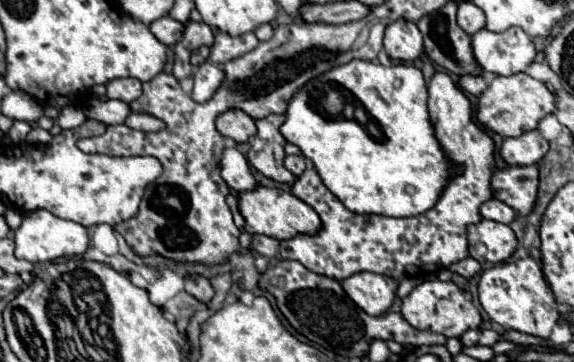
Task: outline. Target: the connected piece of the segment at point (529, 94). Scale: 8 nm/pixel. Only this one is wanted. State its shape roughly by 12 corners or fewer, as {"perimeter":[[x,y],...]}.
{"perimeter":[[497,76],[479,96],[477,120],[521,136],[555,110],[543,82]]}

